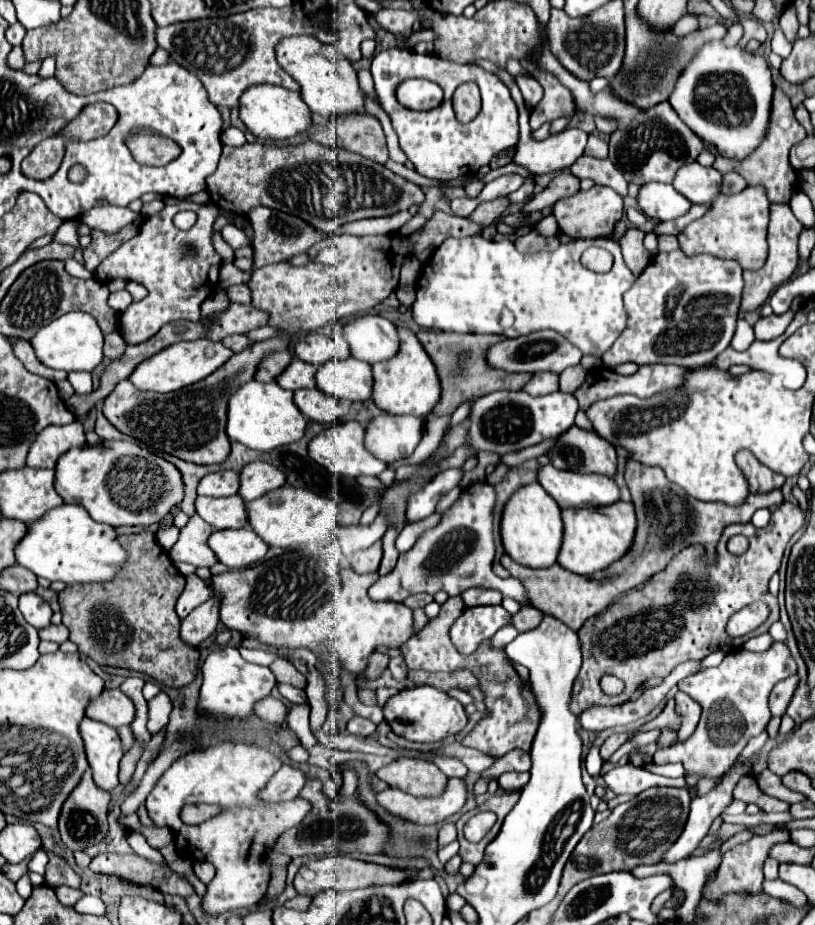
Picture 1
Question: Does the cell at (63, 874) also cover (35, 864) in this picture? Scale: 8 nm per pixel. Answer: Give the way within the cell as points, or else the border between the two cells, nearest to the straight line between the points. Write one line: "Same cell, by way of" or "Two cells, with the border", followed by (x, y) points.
Two cells, with the border (44, 876), (49, 862), (49, 856), (47, 851)

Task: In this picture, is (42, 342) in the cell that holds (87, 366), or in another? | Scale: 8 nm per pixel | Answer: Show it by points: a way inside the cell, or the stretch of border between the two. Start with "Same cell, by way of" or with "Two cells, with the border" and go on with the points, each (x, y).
Same cell, by way of (68, 347)

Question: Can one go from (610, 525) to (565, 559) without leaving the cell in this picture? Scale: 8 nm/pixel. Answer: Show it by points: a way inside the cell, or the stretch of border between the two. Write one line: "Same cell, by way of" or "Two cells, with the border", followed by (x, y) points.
Same cell, by way of (576, 561)

